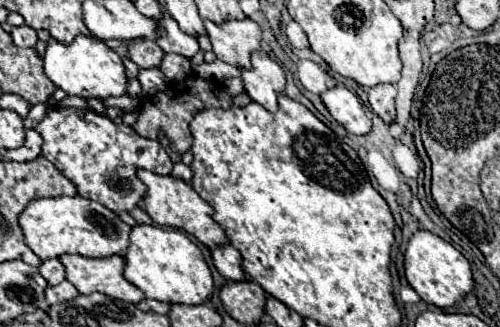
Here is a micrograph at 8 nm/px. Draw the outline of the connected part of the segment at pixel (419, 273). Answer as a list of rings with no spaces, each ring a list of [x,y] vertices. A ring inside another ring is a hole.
[[[415,231],[405,249],[405,277],[409,285],[419,293],[425,303],[437,305],[441,309],[455,305],[473,289],[471,267],[467,259],[447,241],[431,231]]]

